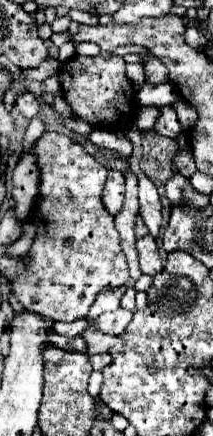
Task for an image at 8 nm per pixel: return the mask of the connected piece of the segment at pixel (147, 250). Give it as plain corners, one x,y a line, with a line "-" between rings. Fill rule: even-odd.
143,236
137,240
137,252
139,252
139,266
143,274
155,276
163,270
163,260
157,250
157,242
153,236

